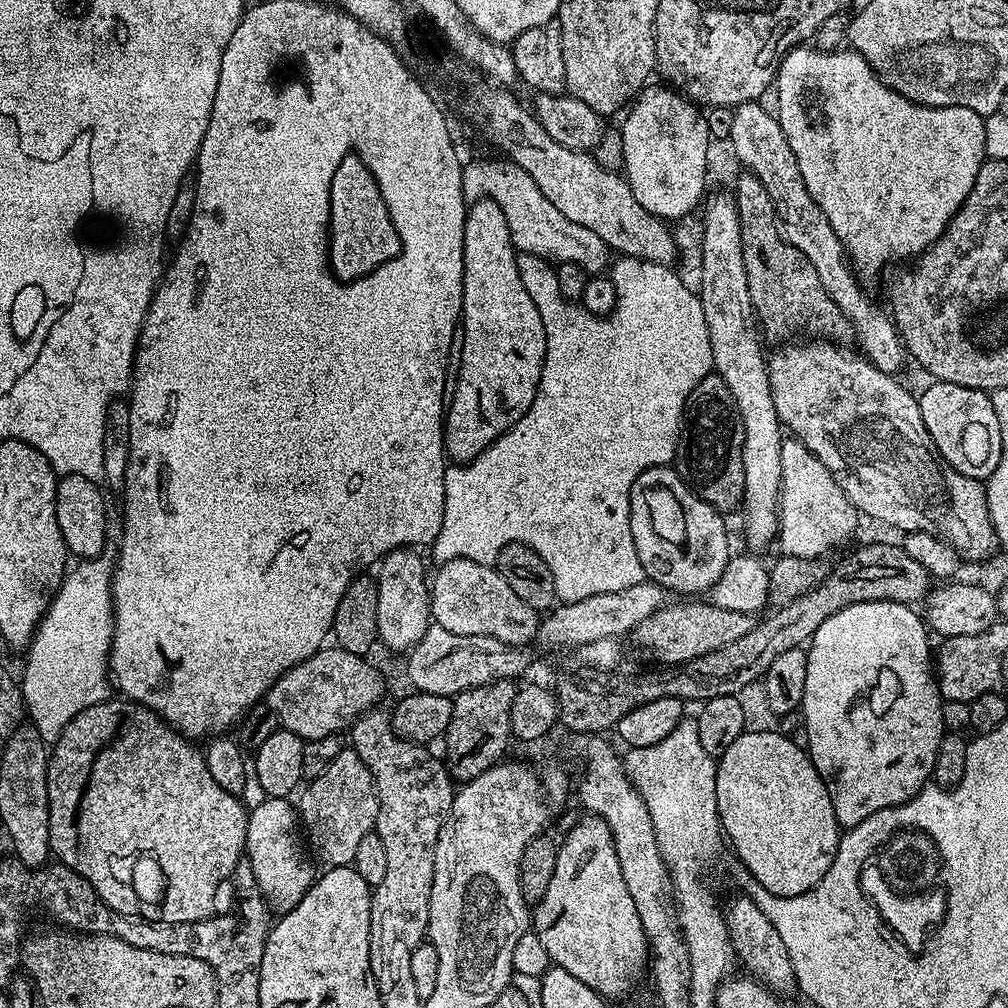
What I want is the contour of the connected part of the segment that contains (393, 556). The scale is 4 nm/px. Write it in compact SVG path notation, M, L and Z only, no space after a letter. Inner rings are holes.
M396 548L387 553L379 561L380 576L375 577L378 586L378 637L381 645L385 644L388 648L393 648L401 654L407 653L417 642L426 634L426 630L432 627L434 621L432 618L432 598L430 595L430 576L424 573L424 564L420 561L420 556L416 550L408 548Z

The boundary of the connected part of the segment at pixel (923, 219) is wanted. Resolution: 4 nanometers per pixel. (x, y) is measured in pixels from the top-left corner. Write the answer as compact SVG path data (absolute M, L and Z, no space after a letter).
M815 46L794 47L785 54L784 61L780 63L780 69L776 71L775 92L774 115L786 134L786 142L790 142L790 150L794 150L798 170L802 170L802 178L806 182L806 190L810 190L810 198L814 198L814 202L818 202L818 206L822 210L822 214L826 214L830 226L834 226L834 234L838 234L853 269L861 277L876 276L887 264L897 263L896 265L899 265L901 262L908 262L913 258L923 256L924 252L944 233L946 226L955 218L958 209L964 205L964 199L968 197L978 178L978 170L984 165L986 159L984 154L986 146L985 117L978 115L966 106L935 108L925 104L915 104L910 98L898 94L893 88L883 84L876 76L876 71L866 62L866 58L862 58L858 52L851 50L822 52Z

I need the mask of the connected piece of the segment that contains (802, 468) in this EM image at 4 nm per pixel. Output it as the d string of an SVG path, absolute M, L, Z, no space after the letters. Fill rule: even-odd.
M795 438L783 439L781 446L782 486L778 513L778 545L780 552L794 558L819 560L827 557L831 548L852 536L856 528L856 507L846 498L842 486L826 470L803 443Z

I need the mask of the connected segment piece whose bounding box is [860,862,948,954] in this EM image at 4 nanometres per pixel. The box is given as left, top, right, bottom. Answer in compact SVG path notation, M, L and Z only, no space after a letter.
M876 862L865 864L861 870L860 890L880 915L884 927L912 954L919 954L928 947L932 937L936 935L936 929L944 921L944 912L948 909L948 893L943 887L933 886L925 892L911 894L899 892L894 890L894 886L890 886L890 882L886 882L879 863Z

